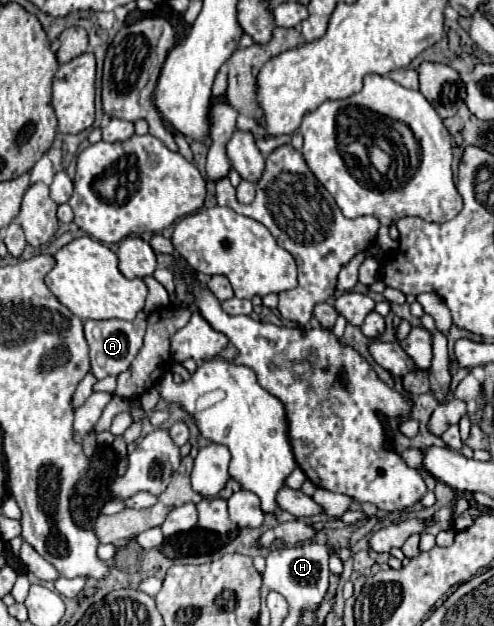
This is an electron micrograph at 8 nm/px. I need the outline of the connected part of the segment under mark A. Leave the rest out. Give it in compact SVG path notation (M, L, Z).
M138 313L134 321L108 319L108 321L84 321L84 335L90 345L90 363L92 375L96 379L104 379L108 375L118 375L126 371L142 347L142 339L146 333L146 315Z

